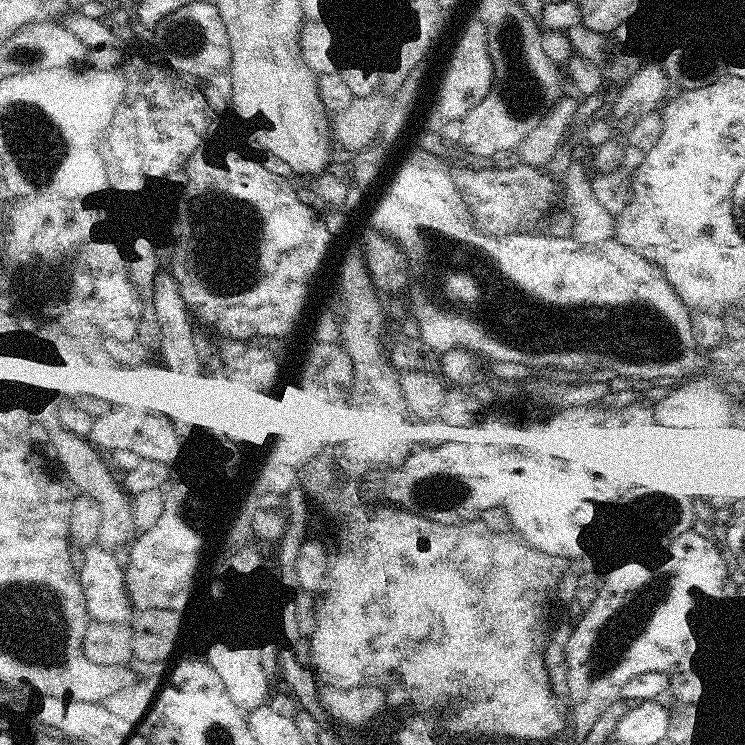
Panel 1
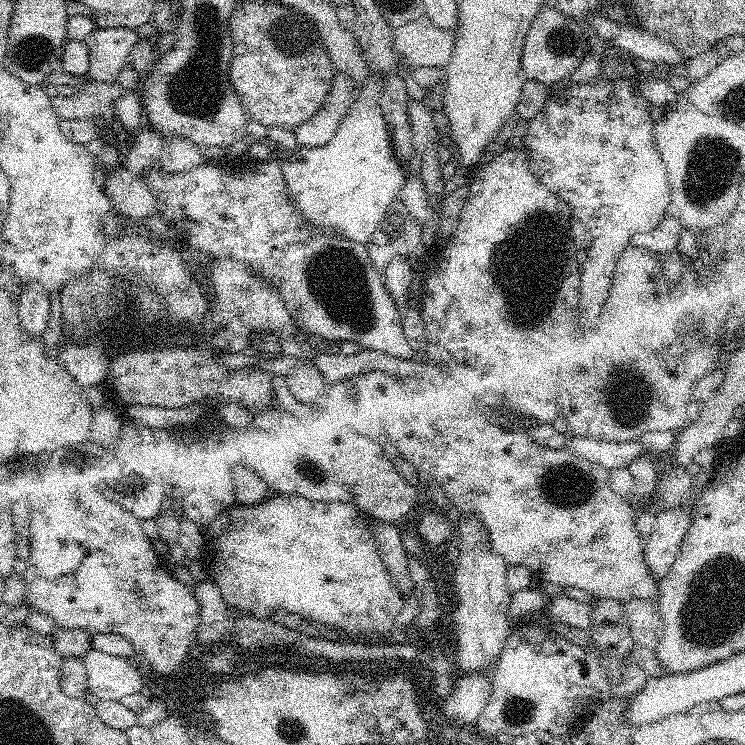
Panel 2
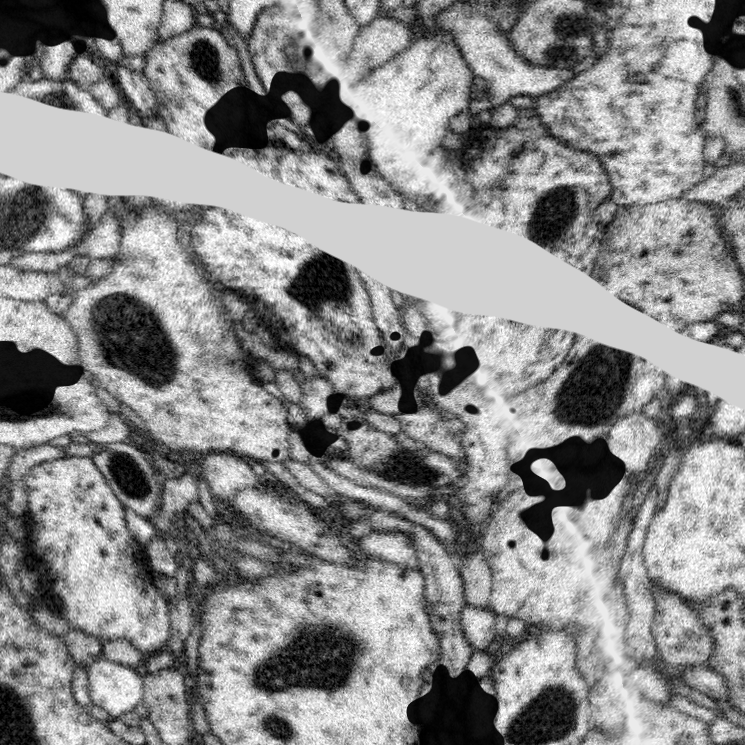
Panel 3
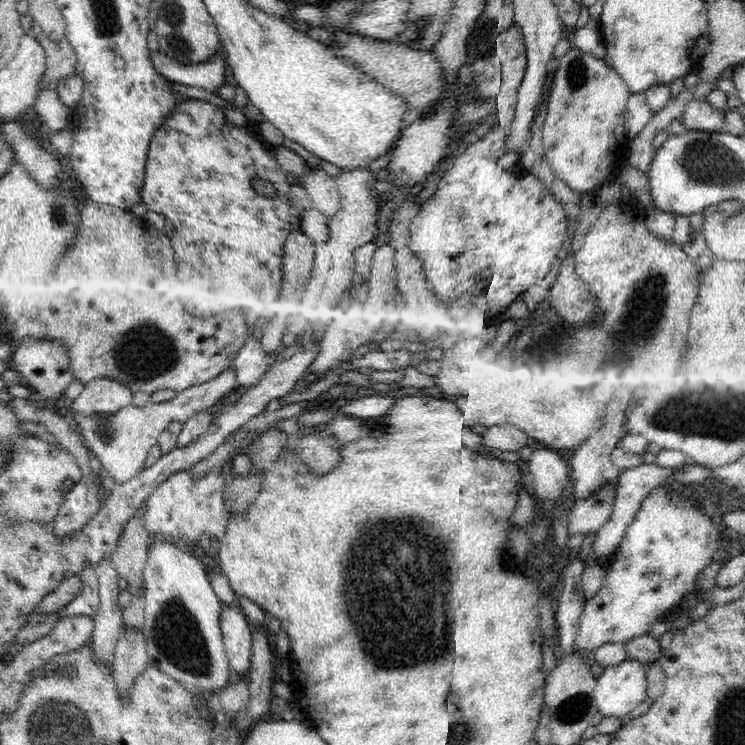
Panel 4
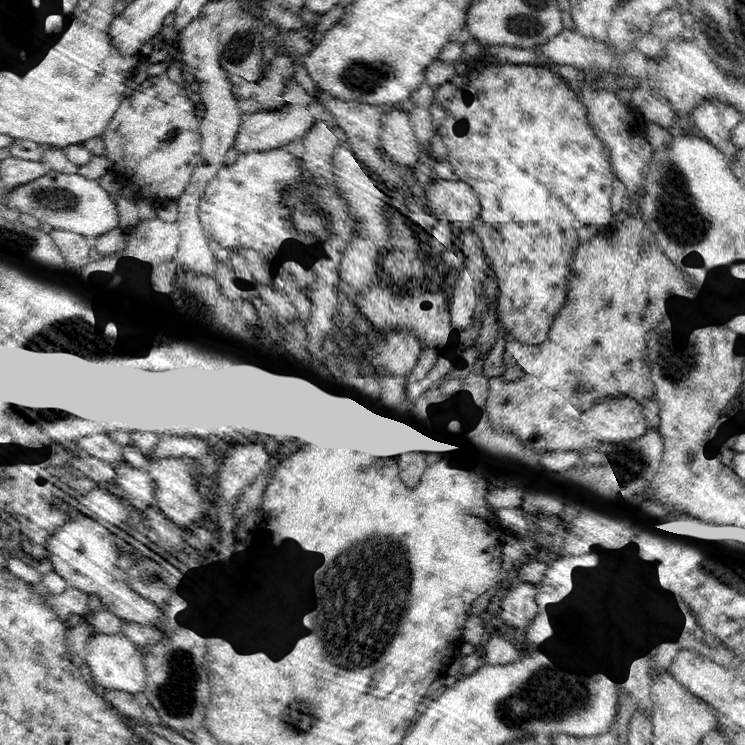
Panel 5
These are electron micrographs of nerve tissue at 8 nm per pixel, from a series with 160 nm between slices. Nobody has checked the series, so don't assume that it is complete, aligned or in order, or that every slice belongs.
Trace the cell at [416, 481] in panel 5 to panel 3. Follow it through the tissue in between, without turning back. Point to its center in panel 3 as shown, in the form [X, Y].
[392, 547]

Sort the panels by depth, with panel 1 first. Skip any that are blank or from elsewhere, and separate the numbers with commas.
1, 2, 3, 4, 5

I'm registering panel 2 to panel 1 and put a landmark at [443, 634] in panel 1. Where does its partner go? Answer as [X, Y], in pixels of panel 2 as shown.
[303, 591]

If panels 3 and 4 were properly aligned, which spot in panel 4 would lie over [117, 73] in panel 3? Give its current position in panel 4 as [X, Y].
[651, 117]

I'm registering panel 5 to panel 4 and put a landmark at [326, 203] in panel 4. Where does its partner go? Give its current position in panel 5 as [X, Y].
[410, 170]

